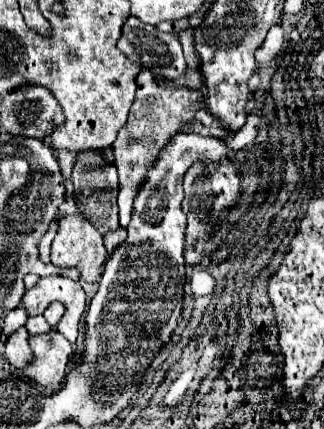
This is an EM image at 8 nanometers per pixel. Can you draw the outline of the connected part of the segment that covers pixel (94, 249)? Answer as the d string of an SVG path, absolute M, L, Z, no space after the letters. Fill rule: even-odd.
M72 214L60 220L58 234L52 242L52 264L78 268L82 280L94 284L100 280L108 252L102 234L82 216Z

